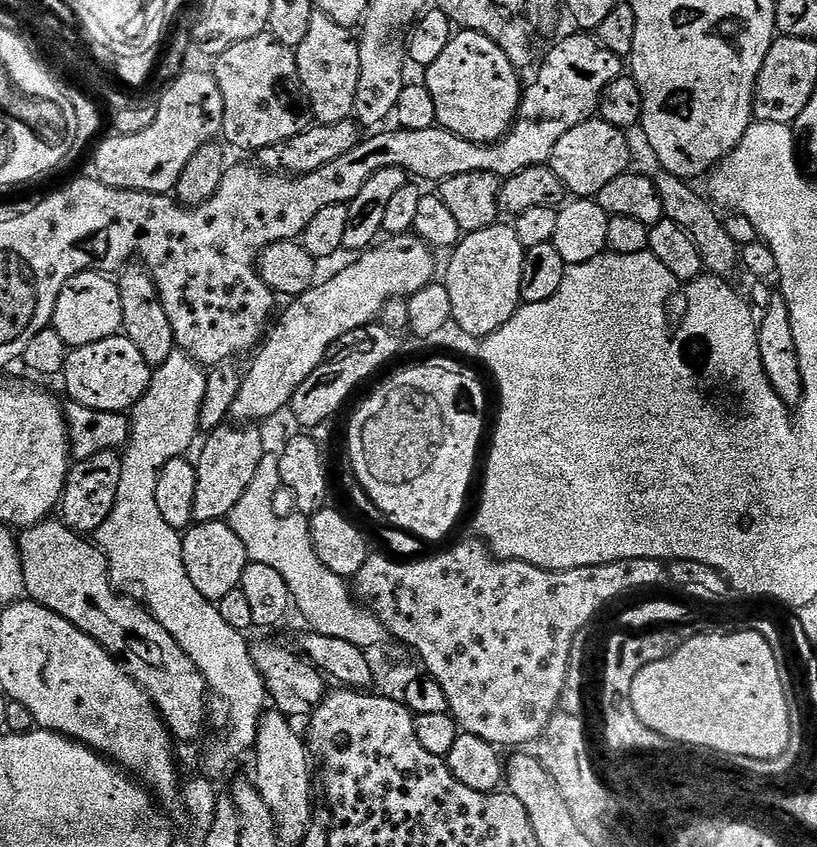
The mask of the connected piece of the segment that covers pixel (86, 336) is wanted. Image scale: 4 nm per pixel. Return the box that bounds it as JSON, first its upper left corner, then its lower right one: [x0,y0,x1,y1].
[51,272,124,349]

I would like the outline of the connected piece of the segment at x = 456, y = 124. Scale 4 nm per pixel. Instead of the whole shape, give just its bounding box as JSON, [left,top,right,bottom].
[426,30,522,144]

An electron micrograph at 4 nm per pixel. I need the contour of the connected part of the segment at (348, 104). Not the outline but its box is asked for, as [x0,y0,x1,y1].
[294,12,359,124]

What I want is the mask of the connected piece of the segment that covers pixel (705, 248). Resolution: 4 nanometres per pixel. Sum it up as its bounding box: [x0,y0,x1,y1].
[654,170,738,278]

